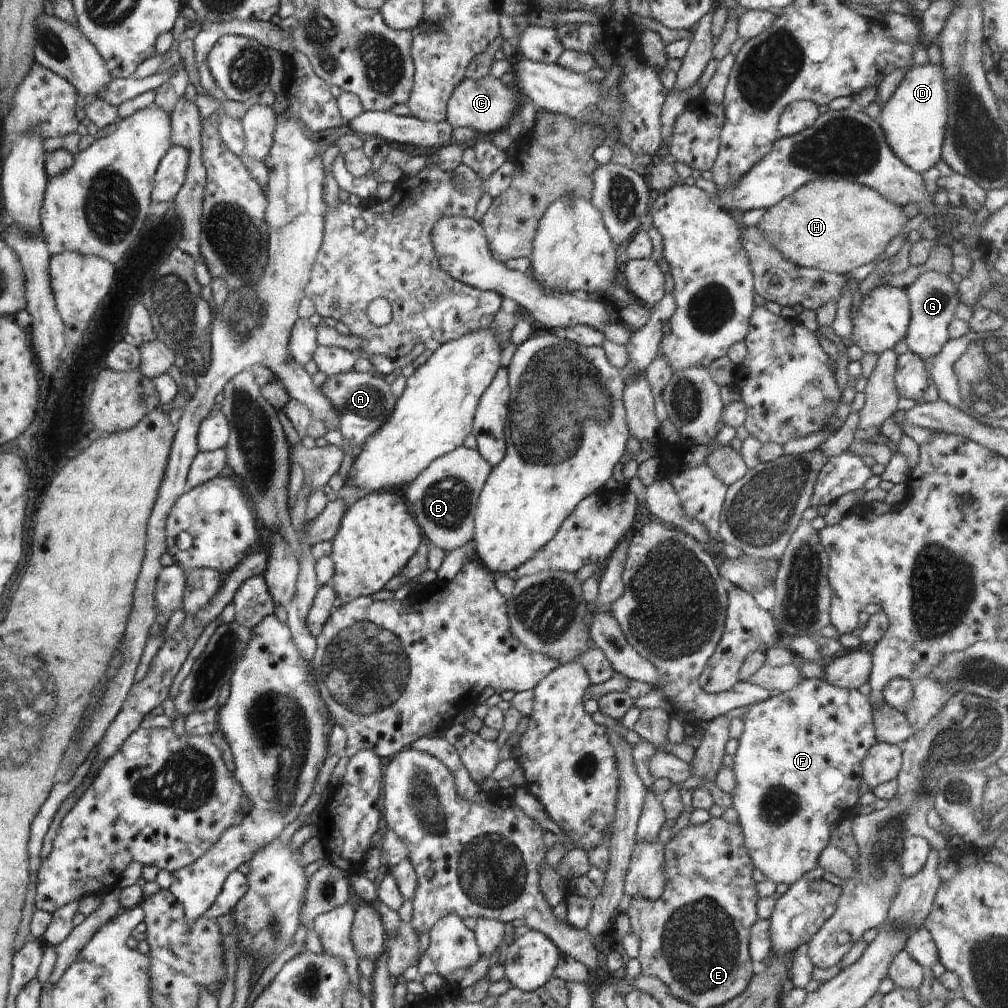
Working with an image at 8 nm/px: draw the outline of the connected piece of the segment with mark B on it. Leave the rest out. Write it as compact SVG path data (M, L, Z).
M464 445L430 463L403 491L403 497L430 546L451 552L473 540L477 500L491 468L476 449Z

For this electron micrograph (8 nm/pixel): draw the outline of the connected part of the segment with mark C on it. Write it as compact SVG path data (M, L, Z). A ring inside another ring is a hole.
M486 75L481 79L464 78L452 91L447 102L447 121L457 128L468 126L474 128L476 132L493 136L500 130L507 129L509 122L515 115L516 110L520 110L518 103L520 92L513 84L504 85L500 79L495 79L492 75Z

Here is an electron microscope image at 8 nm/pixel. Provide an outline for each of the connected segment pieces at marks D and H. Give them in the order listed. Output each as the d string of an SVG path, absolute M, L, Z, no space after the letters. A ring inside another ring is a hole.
M926 61L924 65L913 64L910 70L907 70L894 94L883 104L878 120L892 152L908 168L922 174L922 172L935 166L941 159L947 123L947 94L942 66L933 65L929 61Z
M820 179L803 184L794 193L766 209L766 213L757 223L757 229L773 247L786 259L801 267L812 267L850 277L852 270L862 264L868 264L884 252L888 243L901 234L909 220L902 211L903 207L891 203L879 192L857 182L829 181Z

